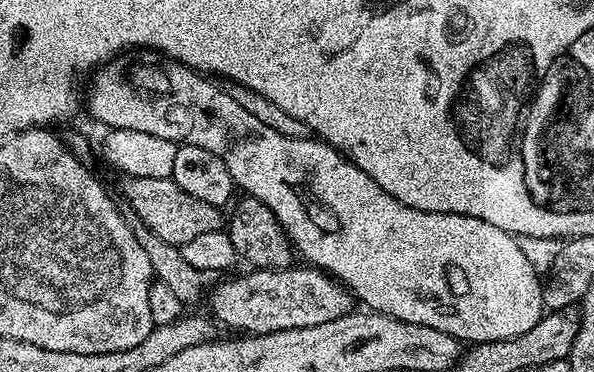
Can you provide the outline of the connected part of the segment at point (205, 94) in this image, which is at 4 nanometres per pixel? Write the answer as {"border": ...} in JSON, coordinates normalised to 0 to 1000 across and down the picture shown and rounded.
{"border":[[[251,134],[242,145],[231,145],[226,161],[210,161],[212,156],[192,156],[165,180],[155,196],[157,218],[150,226],[150,301],[165,323],[167,331],[177,333],[178,347],[199,344],[200,349],[234,349],[241,360],[261,360],[261,371],[281,371],[298,390],[320,387],[322,392],[342,392],[342,403],[355,403],[362,425],[382,446],[389,468],[394,497],[411,524],[426,527],[434,535],[443,554],[456,565],[456,575],[466,589],[470,608],[480,621],[498,685],[507,688],[515,712],[529,720],[539,720],[544,731],[552,731],[562,742],[572,763],[579,763],[603,809],[608,806],[616,831],[625,839],[643,839],[658,855],[672,855],[678,866],[699,866],[705,876],[726,876],[732,887],[746,887],[746,898],[759,898],[769,914],[788,919],[791,927],[825,925],[835,914],[852,914],[867,909],[874,898],[887,898],[901,866],[907,866],[914,847],[914,809],[911,804],[911,780],[914,772],[912,745],[887,704],[880,672],[874,672],[870,637],[860,624],[840,618],[840,608],[827,608],[827,597],[813,597],[806,586],[793,586],[779,575],[764,570],[721,570],[719,565],[699,565],[652,522],[631,478],[611,468],[604,446],[598,446],[594,433],[584,419],[574,417],[567,401],[539,371],[490,371],[483,360],[470,360],[470,349],[456,349],[456,339],[448,339],[444,328],[436,328],[429,306],[416,306],[396,263],[377,234],[370,237],[357,212],[347,210],[340,196],[330,194],[327,183],[318,183],[305,172],[300,161],[273,156],[266,142]]]}

